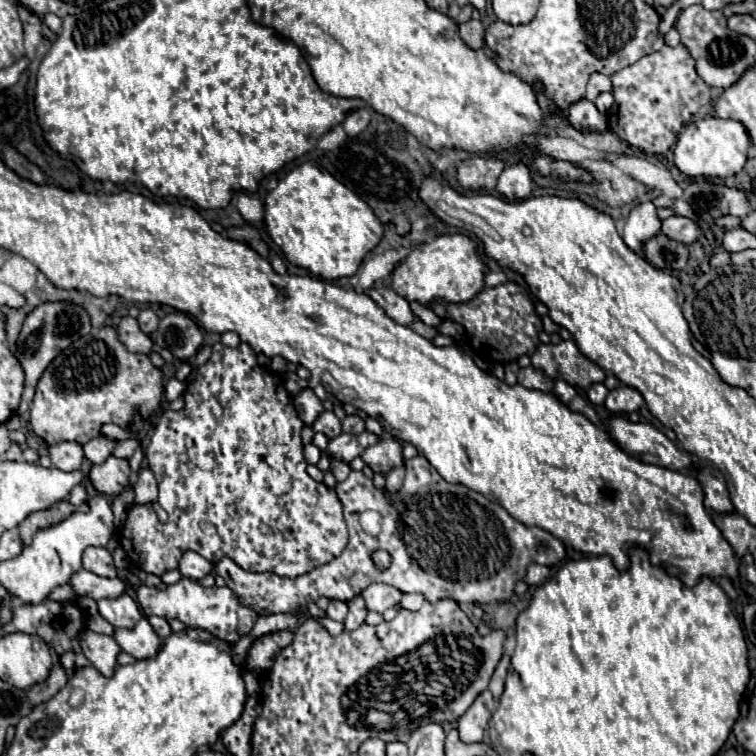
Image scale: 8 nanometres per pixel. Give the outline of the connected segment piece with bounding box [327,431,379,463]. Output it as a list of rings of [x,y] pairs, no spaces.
[[[363,431],[361,435],[341,433],[339,437],[335,437],[335,439],[329,441],[327,455],[337,457],[337,459],[343,459],[345,463],[349,463],[351,459],[359,457],[365,447],[369,447],[369,445],[373,445],[377,441],[379,441],[379,437],[375,433],[369,433],[369,431]]]

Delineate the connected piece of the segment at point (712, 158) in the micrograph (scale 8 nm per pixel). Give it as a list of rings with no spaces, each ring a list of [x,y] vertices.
[[[705,117],[699,119],[699,127],[689,123],[679,141],[675,145],[675,165],[681,173],[689,177],[729,177],[737,175],[747,163],[747,149],[749,149],[749,133],[745,125],[733,119],[719,119],[719,117]]]

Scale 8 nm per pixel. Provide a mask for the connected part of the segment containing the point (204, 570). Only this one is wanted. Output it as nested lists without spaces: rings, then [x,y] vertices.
[[[185,551],[185,555],[179,559],[179,573],[183,577],[203,579],[211,571],[213,571],[213,565],[195,551]]]

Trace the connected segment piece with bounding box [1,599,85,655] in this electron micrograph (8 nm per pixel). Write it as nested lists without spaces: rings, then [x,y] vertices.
[[[43,601],[39,605],[17,605],[13,609],[13,621],[7,623],[1,631],[3,633],[29,633],[39,635],[49,647],[53,647],[59,655],[65,651],[79,651],[79,631],[85,627],[85,617],[75,603],[57,603],[57,601]]]

